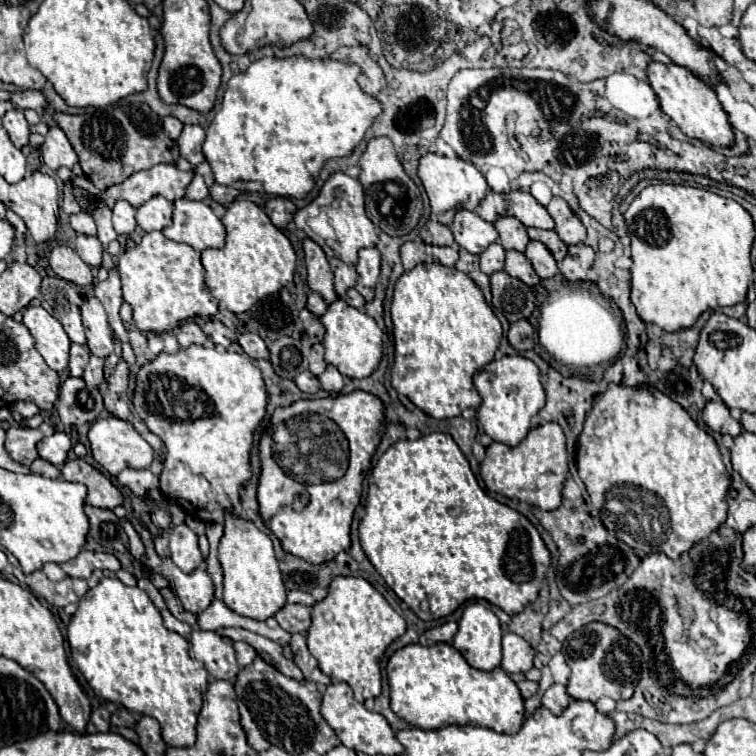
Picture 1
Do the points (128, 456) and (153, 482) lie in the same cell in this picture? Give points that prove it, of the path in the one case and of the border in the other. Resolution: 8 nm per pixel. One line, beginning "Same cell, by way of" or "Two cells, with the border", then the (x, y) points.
Two cells, with the border (116, 476), (122, 470), (124, 470), (124, 468), (127, 467), (137, 469), (150, 467)

